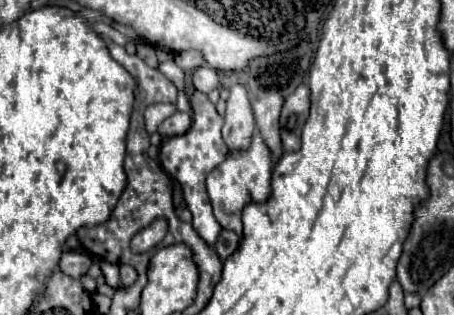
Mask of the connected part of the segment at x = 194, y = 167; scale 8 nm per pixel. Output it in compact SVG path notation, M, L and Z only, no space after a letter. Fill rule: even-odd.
M194 92L190 98L192 104L192 126L186 134L182 136L172 136L170 140L164 140L160 146L160 162L164 166L166 172L176 172L176 180L182 186L184 192L184 200L188 204L188 210L192 212L192 226L194 230L200 234L200 238L206 244L214 244L218 234L220 234L220 224L216 222L214 214L212 214L212 206L210 206L210 198L206 192L206 174L212 172L228 154L228 146L222 140L222 124L224 118L216 112L214 104L208 100L206 94L202 92Z

